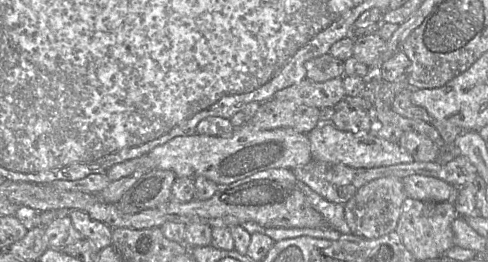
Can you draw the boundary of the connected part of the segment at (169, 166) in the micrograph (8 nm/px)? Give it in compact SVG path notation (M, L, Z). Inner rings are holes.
M249 121L242 127L236 128L232 135L227 137L200 134L175 137L142 157L113 165L106 171L106 174L113 182L131 175L139 165L146 165L151 169L173 171L177 177L195 180L198 176L204 176L217 185L226 185L268 169L292 170L309 163L312 159L307 134L290 128L259 130L254 128Z

